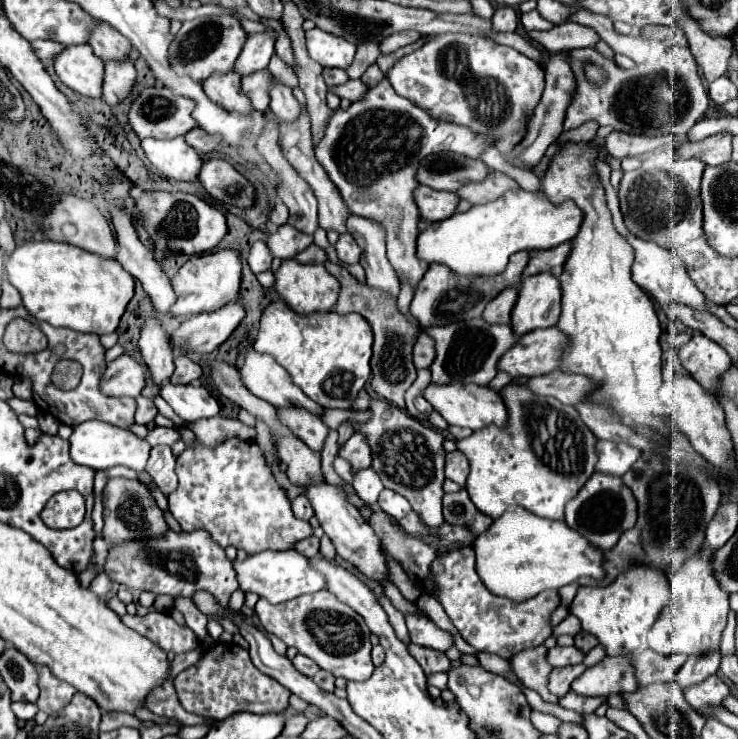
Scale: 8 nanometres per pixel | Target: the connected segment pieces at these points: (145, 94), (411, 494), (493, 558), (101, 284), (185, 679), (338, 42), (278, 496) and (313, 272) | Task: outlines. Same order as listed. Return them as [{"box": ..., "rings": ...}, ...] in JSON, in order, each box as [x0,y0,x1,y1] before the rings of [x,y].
[{"box":[130,87,198,139],"rings":[[[146,87],[142,89],[142,93],[136,97],[136,101],[130,107],[130,125],[136,131],[136,135],[140,139],[146,137],[156,137],[156,139],[174,139],[174,137],[182,137],[188,131],[192,131],[194,127],[198,127],[198,121],[192,117],[194,111],[194,101],[182,95],[174,95],[172,89],[168,87]]]},{"box":[348,399,444,527],"rings":[[[384,399],[370,401],[372,417],[366,423],[348,419],[356,433],[362,433],[372,451],[372,469],[378,473],[382,485],[406,497],[412,509],[418,511],[422,521],[430,527],[444,523],[442,517],[442,483],[444,483],[444,435],[432,427],[424,427],[420,421],[406,415],[402,409],[390,405]]]},{"box":[474,507,604,601],"rings":[[[510,507],[494,519],[486,533],[474,541],[476,573],[486,589],[512,601],[526,601],[546,589],[560,589],[578,577],[604,577],[602,551],[594,549],[580,533],[574,533],[564,521],[542,519],[522,507]]]},{"box":[6,241,136,333],"rings":[[[28,241],[12,253],[8,265],[6,265],[10,283],[20,291],[22,305],[40,321],[48,321],[54,327],[68,327],[82,333],[114,333],[118,327],[120,317],[124,315],[124,309],[128,301],[134,295],[134,283],[136,279],[124,271],[124,267],[116,259],[104,259],[96,253],[78,249],[68,243],[58,241]]]},{"box":[174,641,292,721],"rings":[[[216,641],[212,647],[208,647],[196,665],[176,675],[174,687],[176,687],[182,707],[188,713],[212,717],[216,721],[226,719],[240,711],[260,713],[260,715],[262,713],[284,713],[288,709],[288,701],[292,695],[276,679],[260,673],[252,665],[248,651],[232,641],[230,643]]]},{"box":[306,27,356,69],"rings":[[[318,27],[306,31],[306,47],[314,61],[322,67],[340,67],[346,69],[356,53],[356,45],[344,37],[336,37]]]},{"box":[168,437,312,553],"rings":[[[232,437],[218,447],[192,447],[190,455],[190,463],[184,463],[184,477],[188,475],[194,479],[180,479],[182,463],[176,463],[178,489],[168,495],[168,507],[184,531],[206,529],[218,545],[234,545],[236,549],[244,549],[246,553],[258,553],[262,549],[292,549],[298,541],[312,537],[310,523],[294,517],[286,491],[276,481],[264,451],[254,441],[242,441],[238,437]]]},{"box":[274,259,340,315],"rings":[[[296,259],[282,261],[282,267],[276,271],[274,287],[278,295],[288,303],[288,307],[292,307],[294,311],[302,315],[314,313],[314,311],[332,311],[332,307],[338,301],[338,293],[340,293],[340,283],[336,281],[332,273],[326,271],[324,265],[304,265],[304,263],[298,263]]]}]

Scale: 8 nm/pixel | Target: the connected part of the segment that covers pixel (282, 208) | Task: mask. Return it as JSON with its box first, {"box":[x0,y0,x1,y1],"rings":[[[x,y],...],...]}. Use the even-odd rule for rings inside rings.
{"box":[270,201,288,225],"rings":[[[276,201],[274,209],[272,209],[272,213],[270,213],[270,221],[272,221],[274,225],[282,225],[282,223],[288,221],[288,207],[286,207],[282,201]]]}

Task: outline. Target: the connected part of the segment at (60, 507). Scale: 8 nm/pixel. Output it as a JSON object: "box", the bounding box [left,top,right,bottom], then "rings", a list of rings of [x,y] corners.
{"box":[42,491,84,529],"rings":[[[60,491],[46,503],[42,521],[54,529],[68,529],[80,523],[84,517],[84,499],[78,491]]]}

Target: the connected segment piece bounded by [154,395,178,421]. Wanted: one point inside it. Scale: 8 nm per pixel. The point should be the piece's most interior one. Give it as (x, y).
(164, 409)

